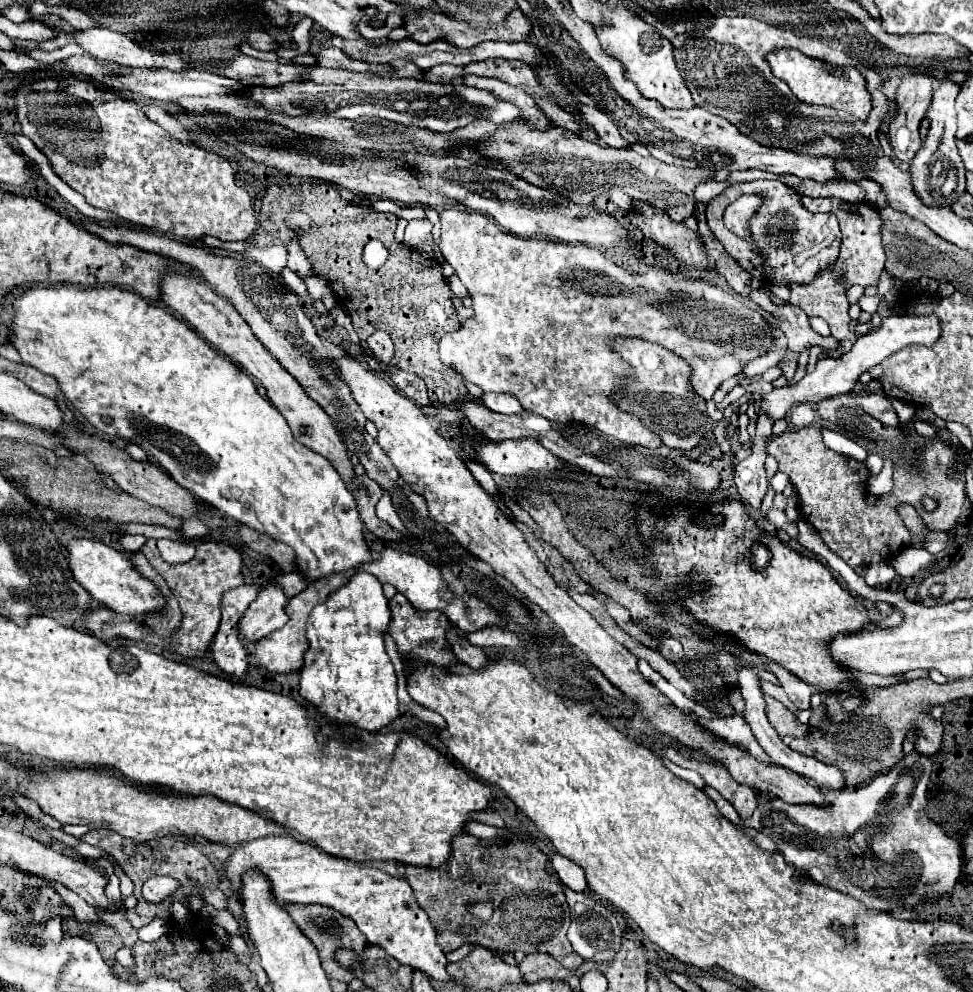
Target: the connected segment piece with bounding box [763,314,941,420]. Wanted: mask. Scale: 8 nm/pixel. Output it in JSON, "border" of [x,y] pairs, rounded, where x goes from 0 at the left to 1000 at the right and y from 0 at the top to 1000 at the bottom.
{"border":[[[926,317],[926,319],[914,319],[908,321],[905,329],[899,331],[897,335],[881,341],[881,345],[877,347],[877,351],[868,357],[864,357],[862,361],[846,361],[840,365],[838,373],[829,375],[825,383],[821,383],[819,387],[811,387],[809,391],[799,391],[794,395],[790,395],[788,399],[784,399],[784,411],[794,417],[794,421],[805,421],[809,417],[809,413],[815,407],[821,405],[829,405],[829,407],[842,407],[854,399],[860,397],[871,397],[877,393],[877,389],[881,387],[883,379],[887,375],[891,375],[893,371],[901,369],[903,365],[908,365],[912,359],[928,353],[930,349],[942,347],[942,349],[959,349],[967,339],[967,325],[963,317],[951,317],[951,319],[934,319],[934,317]]]}

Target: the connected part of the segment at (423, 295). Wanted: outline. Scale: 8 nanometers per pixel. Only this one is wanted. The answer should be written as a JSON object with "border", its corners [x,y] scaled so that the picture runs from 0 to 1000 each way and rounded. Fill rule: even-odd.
{"border":[[[340,185],[340,192],[313,192],[316,210],[311,208],[311,212],[320,218],[322,226],[307,238],[307,246],[320,262],[324,276],[338,282],[344,300],[350,302],[350,308],[359,315],[367,337],[394,333],[402,339],[406,347],[402,365],[416,375],[431,377],[441,395],[445,395],[441,397],[445,405],[449,405],[449,397],[455,407],[480,401],[480,391],[472,383],[472,377],[464,369],[451,365],[451,341],[455,341],[457,335],[474,331],[464,302],[466,294],[453,276],[453,266],[447,260],[439,260],[433,254],[406,244],[404,234],[410,224],[406,216],[359,206],[342,190],[344,188]],[[381,240],[392,242],[400,252],[400,260],[390,272],[377,270],[371,262],[373,246]]]}

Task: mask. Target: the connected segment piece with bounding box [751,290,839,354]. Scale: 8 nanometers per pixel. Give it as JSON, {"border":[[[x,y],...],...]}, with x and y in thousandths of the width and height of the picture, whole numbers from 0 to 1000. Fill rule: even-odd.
{"border":[[[778,292],[772,296],[772,302],[782,308],[784,313],[792,315],[799,319],[801,323],[801,329],[805,333],[805,337],[809,339],[811,343],[811,353],[813,355],[819,355],[823,357],[825,353],[829,351],[836,351],[836,349],[844,349],[848,353],[860,353],[862,351],[862,345],[856,341],[856,339],[842,339],[829,325],[829,317],[815,308],[815,306],[805,306],[805,308],[797,308],[790,298],[784,294],[784,292]]]}

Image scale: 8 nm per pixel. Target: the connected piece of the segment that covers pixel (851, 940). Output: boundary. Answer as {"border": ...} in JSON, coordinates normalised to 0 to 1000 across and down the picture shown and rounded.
{"border":[[[856,929],[856,940],[864,942],[871,952],[881,952],[881,940],[877,935],[871,935],[864,929]]]}

